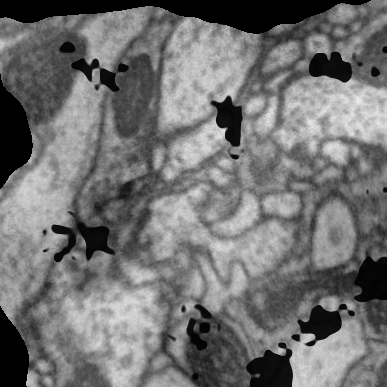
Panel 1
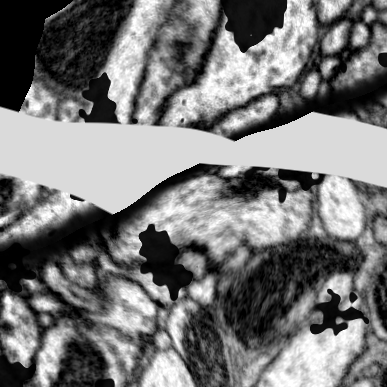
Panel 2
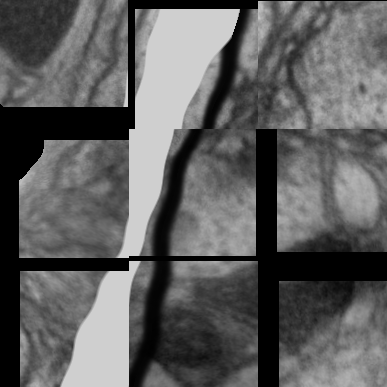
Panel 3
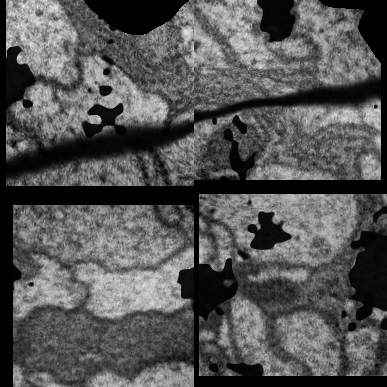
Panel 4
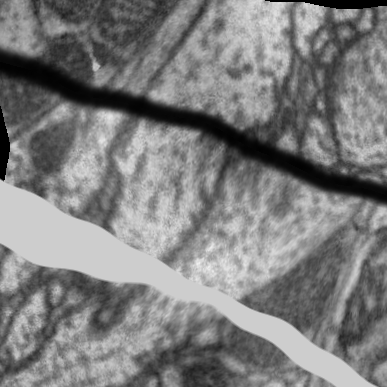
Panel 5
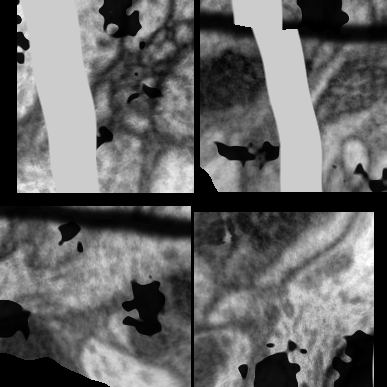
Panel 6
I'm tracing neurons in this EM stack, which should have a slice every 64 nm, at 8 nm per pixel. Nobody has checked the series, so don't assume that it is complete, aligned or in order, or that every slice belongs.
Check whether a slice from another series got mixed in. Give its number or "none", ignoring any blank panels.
4

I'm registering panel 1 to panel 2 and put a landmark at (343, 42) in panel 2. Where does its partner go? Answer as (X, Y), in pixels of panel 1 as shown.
(296, 53)

